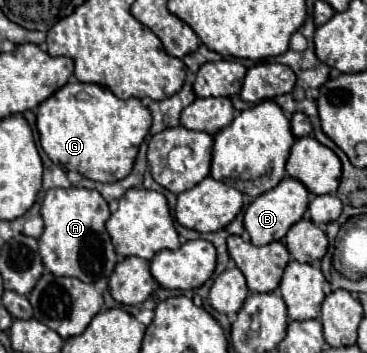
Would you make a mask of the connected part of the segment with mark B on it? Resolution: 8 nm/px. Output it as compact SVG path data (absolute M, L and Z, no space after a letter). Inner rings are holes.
M285 176L275 188L271 188L269 192L257 196L249 204L249 208L245 210L243 224L245 224L245 230L249 232L251 242L255 246L263 246L263 244L269 244L273 240L283 240L285 234L287 234L287 230L297 220L303 218L307 206L309 206L309 192L307 192L307 188L299 180L295 180L291 176Z

